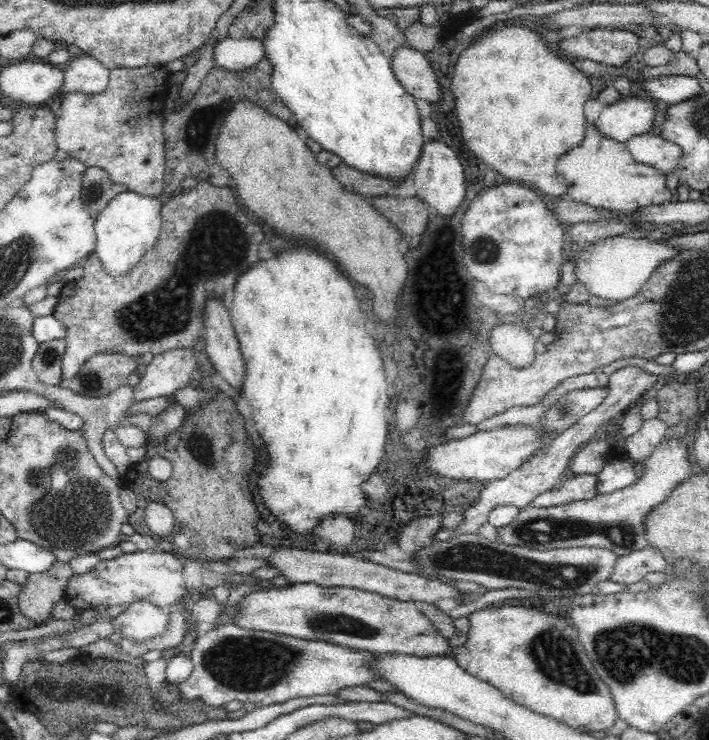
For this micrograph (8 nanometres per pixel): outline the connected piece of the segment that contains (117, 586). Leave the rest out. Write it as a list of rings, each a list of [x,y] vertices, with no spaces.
[[[173,549],[123,553],[112,560],[101,560],[98,568],[82,574],[74,573],[66,586],[64,600],[76,610],[90,610],[96,606],[120,606],[133,601],[150,601],[160,608],[167,608],[186,595],[183,570],[182,559]]]

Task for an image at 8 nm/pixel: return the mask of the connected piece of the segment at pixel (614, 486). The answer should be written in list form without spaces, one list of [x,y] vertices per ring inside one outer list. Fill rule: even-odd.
[[[620,459],[604,463],[597,475],[596,493],[602,495],[618,491],[631,485],[637,478],[637,467],[630,461]]]

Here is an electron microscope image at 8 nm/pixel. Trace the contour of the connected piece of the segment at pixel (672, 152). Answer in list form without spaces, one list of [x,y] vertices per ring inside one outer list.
[[[650,133],[630,137],[625,145],[636,162],[664,172],[673,171],[681,155],[677,144]]]

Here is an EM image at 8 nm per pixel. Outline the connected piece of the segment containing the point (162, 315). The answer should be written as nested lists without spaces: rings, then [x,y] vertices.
[[[198,181],[188,194],[181,194],[173,196],[163,203],[160,212],[161,230],[154,246],[146,252],[140,262],[130,270],[130,272],[122,273],[120,276],[112,276],[107,269],[103,267],[100,259],[93,253],[88,255],[81,263],[84,268],[83,276],[74,281],[64,284],[61,289],[56,306],[53,310],[53,315],[57,320],[60,320],[66,327],[65,341],[66,348],[63,354],[63,361],[61,364],[61,382],[64,384],[66,380],[75,380],[77,372],[81,366],[96,353],[120,353],[128,357],[143,356],[146,352],[151,352],[154,356],[161,352],[171,351],[175,348],[192,349],[193,346],[199,342],[200,337],[204,335],[204,307],[208,299],[220,299],[220,301],[232,304],[233,288],[235,287],[236,279],[240,278],[254,262],[258,262],[258,242],[264,238],[262,228],[258,228],[258,224],[254,224],[250,220],[248,226],[248,217],[246,217],[246,210],[242,207],[240,200],[236,196],[233,186],[214,186],[207,181]]]

